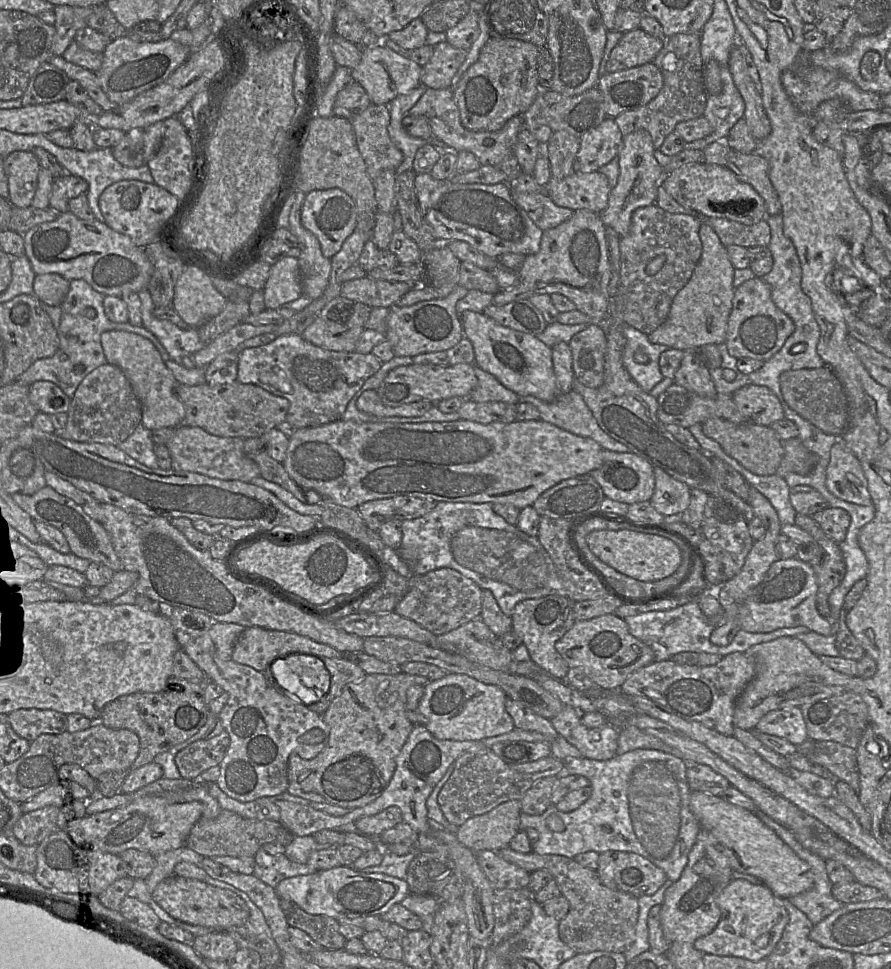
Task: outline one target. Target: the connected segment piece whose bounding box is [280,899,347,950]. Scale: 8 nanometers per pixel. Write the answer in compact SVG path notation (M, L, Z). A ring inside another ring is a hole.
M280 899L280 907L289 926L304 931L326 949L344 949L347 940L339 932L340 924L336 919L325 915L308 914L294 902L285 899Z

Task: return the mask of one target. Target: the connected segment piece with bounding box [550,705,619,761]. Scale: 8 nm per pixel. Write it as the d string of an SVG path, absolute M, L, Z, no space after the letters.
M565 705L550 722L560 736L579 750L582 757L604 761L616 755L619 730L609 723L597 728L587 728L582 724L582 714L569 705Z

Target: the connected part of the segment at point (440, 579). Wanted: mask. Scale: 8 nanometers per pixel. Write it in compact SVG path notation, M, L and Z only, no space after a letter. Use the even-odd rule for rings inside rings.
M439 568L422 576L407 578L408 591L394 611L438 636L480 617L482 589L471 579L451 568Z

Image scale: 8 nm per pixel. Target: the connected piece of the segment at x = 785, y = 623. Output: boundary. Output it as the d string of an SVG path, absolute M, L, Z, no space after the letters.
M797 557L777 559L763 580L750 592L739 609L739 629L768 633L779 628L806 626L823 636L831 634L831 623L816 608L817 579L813 567Z

